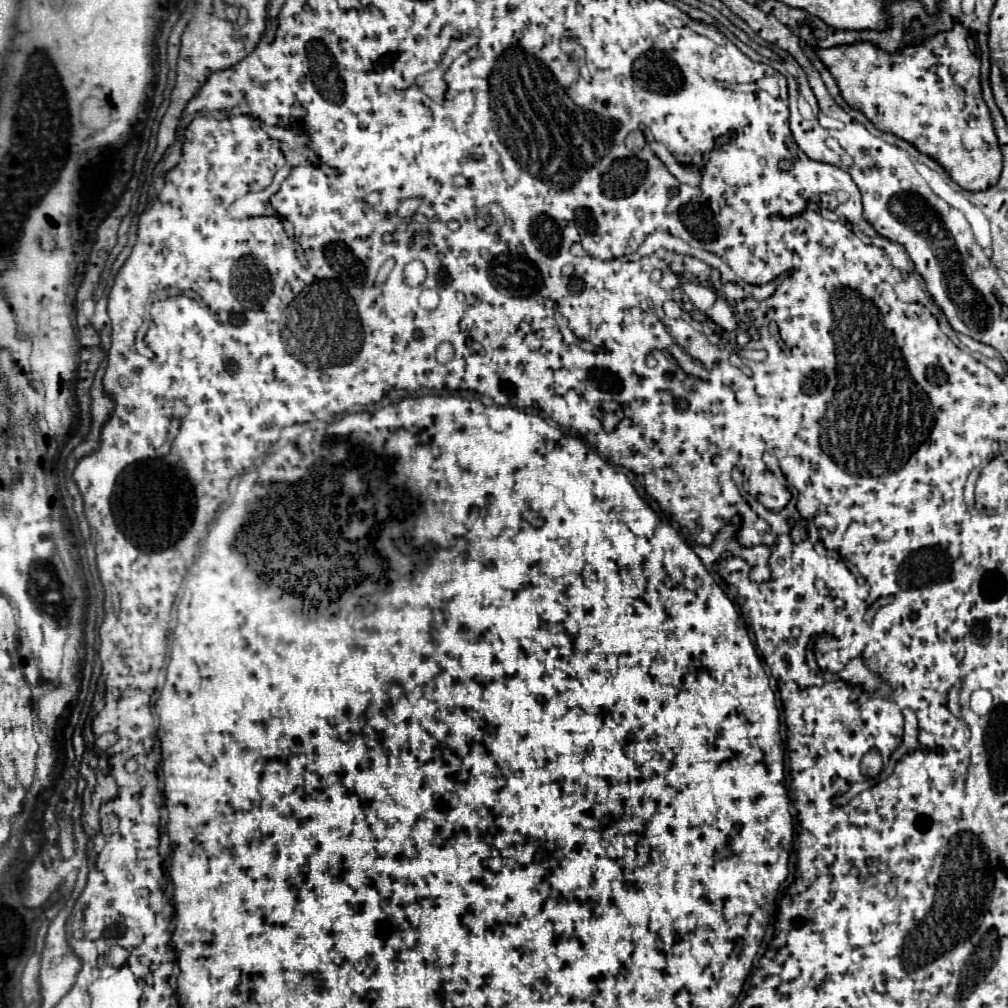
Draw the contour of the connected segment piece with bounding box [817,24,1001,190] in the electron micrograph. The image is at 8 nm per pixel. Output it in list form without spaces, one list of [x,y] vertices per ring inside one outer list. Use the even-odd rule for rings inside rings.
[[[955,24],[951,32],[941,32],[925,40],[923,46],[913,46],[905,48],[905,52],[897,52],[897,56],[889,56],[887,52],[871,44],[829,48],[817,52],[817,56],[837,80],[843,100],[851,108],[861,110],[877,130],[893,132],[895,136],[913,144],[919,152],[935,158],[961,188],[985,190],[989,184],[995,184],[999,180],[1001,150],[987,104],[981,96],[979,56],[973,56],[973,50],[965,42],[965,28],[961,28],[961,24]]]

